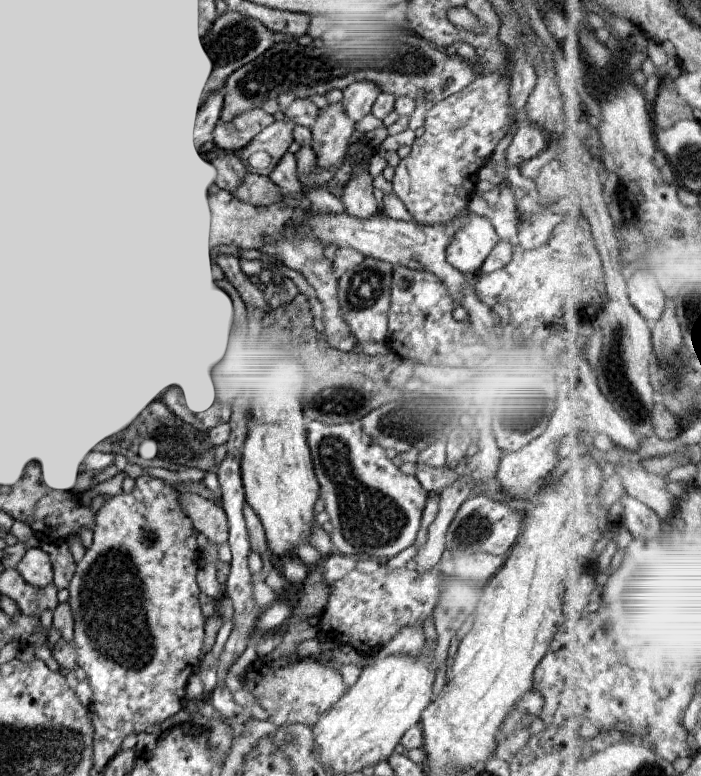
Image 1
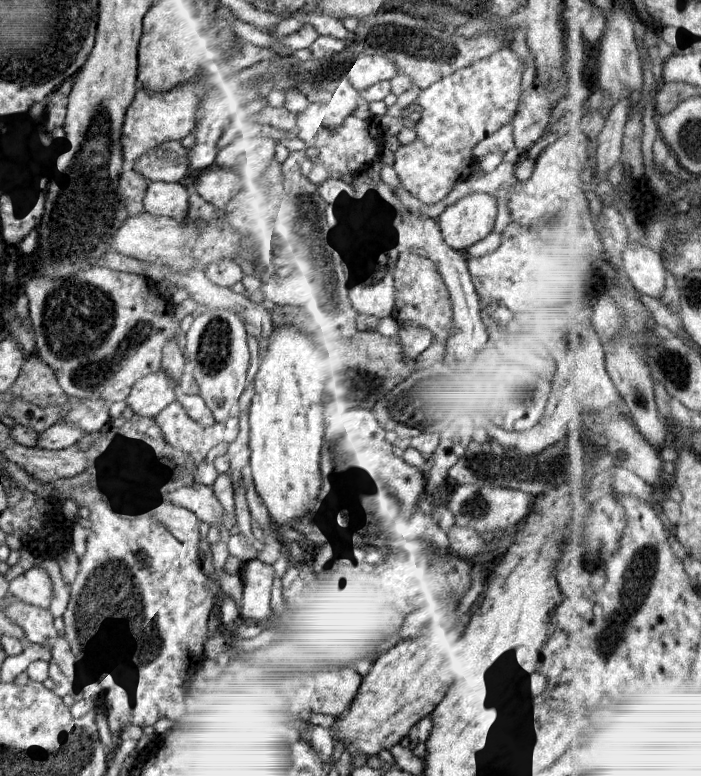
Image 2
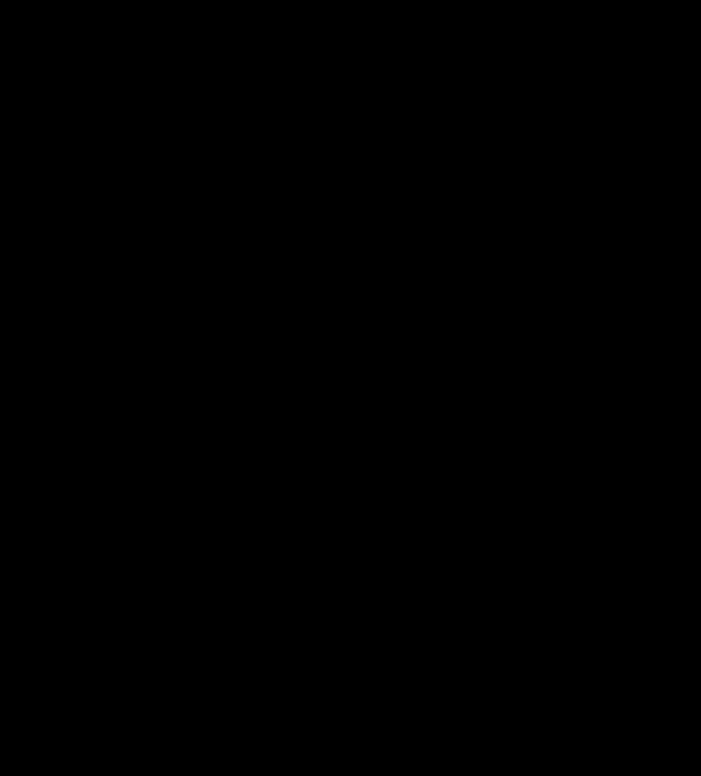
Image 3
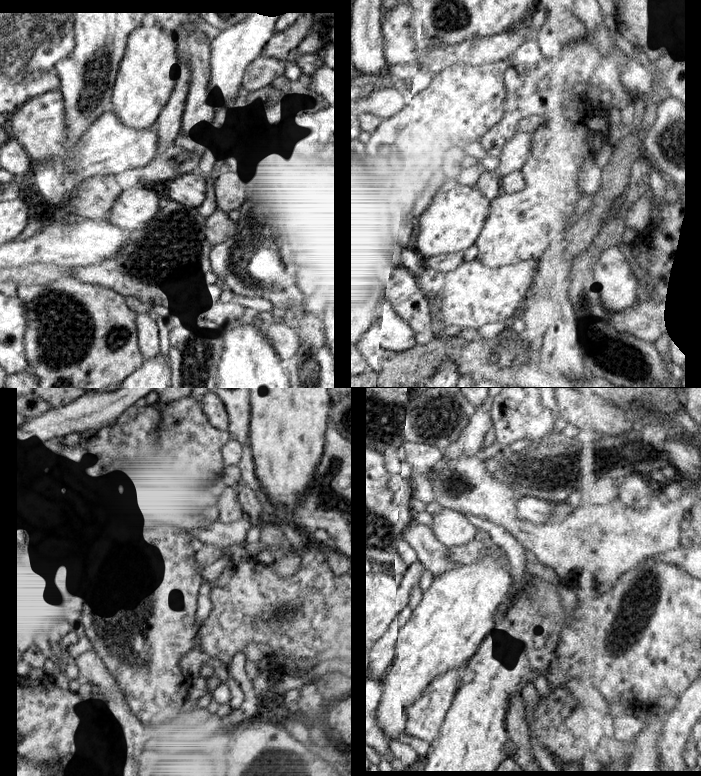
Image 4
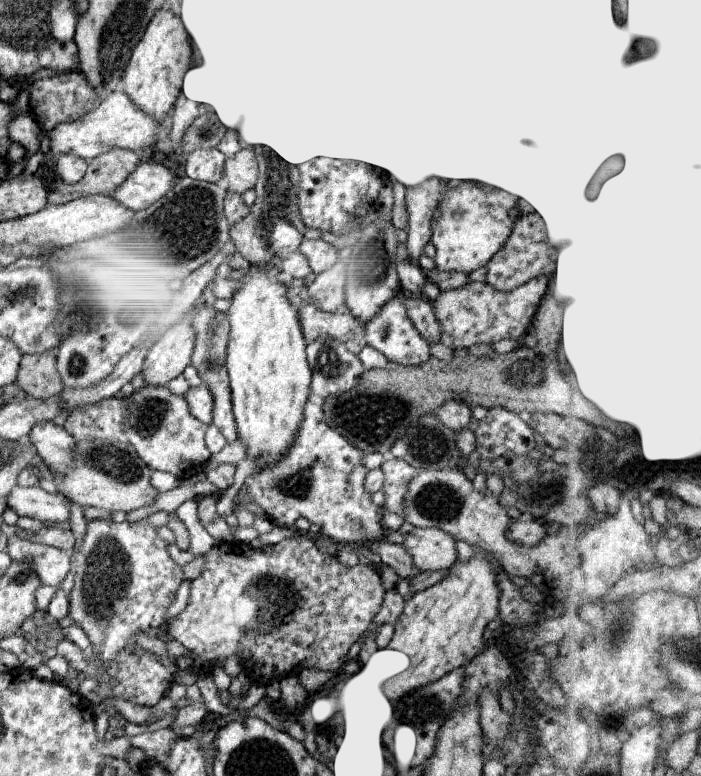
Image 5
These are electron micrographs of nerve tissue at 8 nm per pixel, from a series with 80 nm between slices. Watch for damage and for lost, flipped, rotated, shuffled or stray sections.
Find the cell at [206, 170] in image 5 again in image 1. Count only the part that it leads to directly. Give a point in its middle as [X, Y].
[227, 171]

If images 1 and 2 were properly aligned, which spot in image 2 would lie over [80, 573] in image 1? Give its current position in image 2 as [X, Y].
[77, 594]

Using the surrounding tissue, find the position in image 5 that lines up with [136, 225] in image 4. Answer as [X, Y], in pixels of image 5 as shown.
[154, 199]

